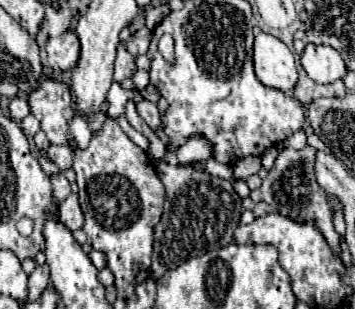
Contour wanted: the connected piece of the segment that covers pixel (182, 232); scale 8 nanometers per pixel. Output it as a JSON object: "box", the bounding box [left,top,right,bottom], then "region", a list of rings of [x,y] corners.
{"box":[151,162,241,280],"region":[[[167,162],[155,164],[155,170],[167,190],[163,218],[155,228],[151,276],[159,280],[167,270],[177,268],[193,256],[223,248],[233,240],[233,232],[241,216],[241,198],[227,180],[197,172],[193,166],[171,166]]]}

